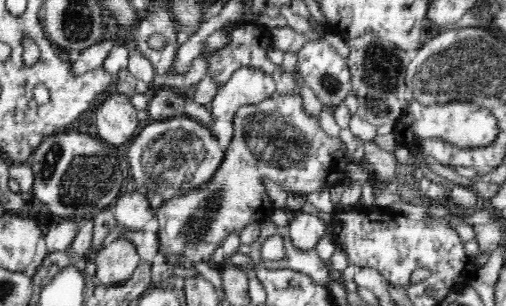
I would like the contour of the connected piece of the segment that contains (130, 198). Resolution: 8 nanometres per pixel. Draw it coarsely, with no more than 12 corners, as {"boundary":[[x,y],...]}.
{"boundary":[[141,190],[110,208],[121,226],[139,231],[155,217]]}

